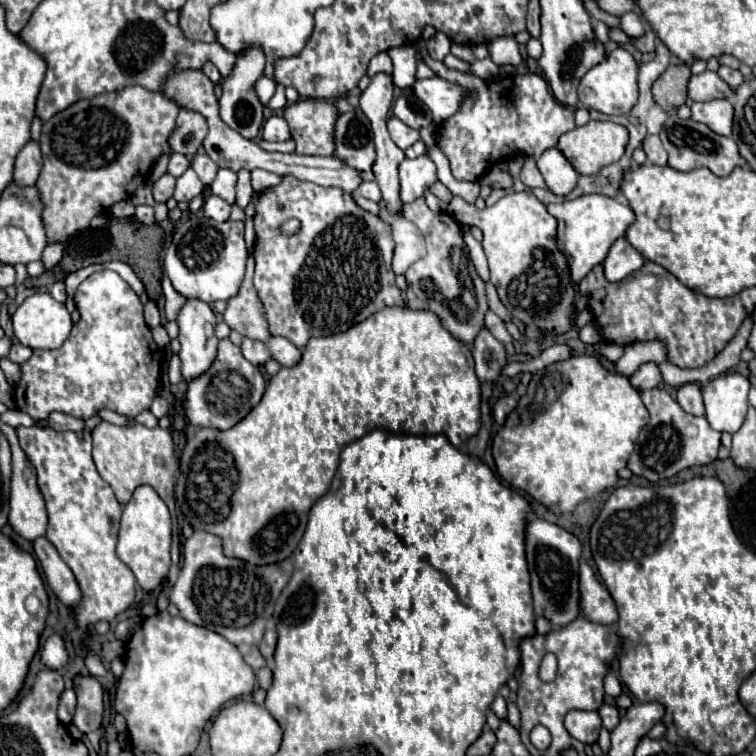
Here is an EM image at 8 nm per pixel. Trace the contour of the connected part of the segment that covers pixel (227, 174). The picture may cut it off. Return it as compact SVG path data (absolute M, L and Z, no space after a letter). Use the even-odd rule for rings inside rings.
M219 169L213 183L211 183L211 191L213 195L219 195L221 199L225 199L227 203L235 203L235 183L237 183L237 173L231 169Z

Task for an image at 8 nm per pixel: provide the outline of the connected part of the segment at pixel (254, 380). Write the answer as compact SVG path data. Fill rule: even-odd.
M221 339L217 347L217 357L209 371L187 383L187 391L183 395L183 409L189 421L197 427L229 429L259 403L263 391L265 379L261 371L241 355L241 349L237 345L233 345L229 339Z

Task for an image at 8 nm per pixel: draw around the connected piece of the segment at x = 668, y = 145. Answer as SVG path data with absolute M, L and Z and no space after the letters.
M669 115L669 119L665 121L665 125L661 129L661 141L669 153L667 165L677 171L691 171L697 167L707 167L715 175L725 177L735 167L747 165L747 161L739 155L739 149L731 137L721 137L721 135L713 133L707 125L697 123L693 119L679 119L677 115Z

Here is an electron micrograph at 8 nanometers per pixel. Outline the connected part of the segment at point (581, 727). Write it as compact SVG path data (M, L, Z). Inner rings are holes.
M569 711L565 717L565 729L581 743L595 743L601 729L601 717L597 711Z

